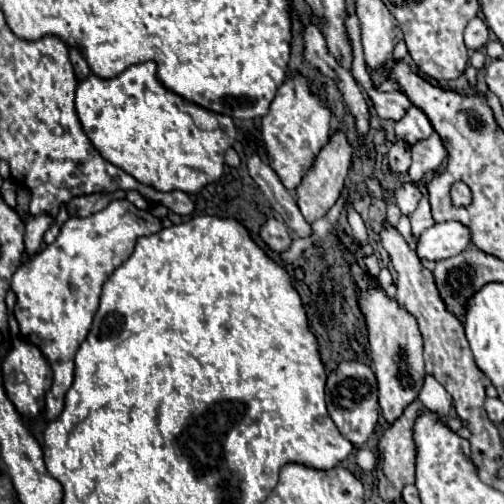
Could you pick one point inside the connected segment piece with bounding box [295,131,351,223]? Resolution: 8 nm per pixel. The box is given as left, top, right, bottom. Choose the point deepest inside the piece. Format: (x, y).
(320, 188)

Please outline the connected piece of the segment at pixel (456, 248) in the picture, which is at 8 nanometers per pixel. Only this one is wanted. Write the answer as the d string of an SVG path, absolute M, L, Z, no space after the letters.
M457 221L435 223L417 237L415 253L421 261L441 261L459 255L471 245L471 235L467 227Z

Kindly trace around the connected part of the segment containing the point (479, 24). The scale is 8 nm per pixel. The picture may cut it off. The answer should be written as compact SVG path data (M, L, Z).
M479 17L471 19L471 21L467 23L467 27L465 27L465 45L467 45L467 49L475 51L475 49L485 47L487 35L489 35L487 25L485 25Z

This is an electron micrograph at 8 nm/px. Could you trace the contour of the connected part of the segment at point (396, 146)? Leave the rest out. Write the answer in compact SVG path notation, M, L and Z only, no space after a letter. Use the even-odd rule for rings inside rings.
M393 143L389 149L389 167L395 173L407 173L411 165L411 147L407 143Z

